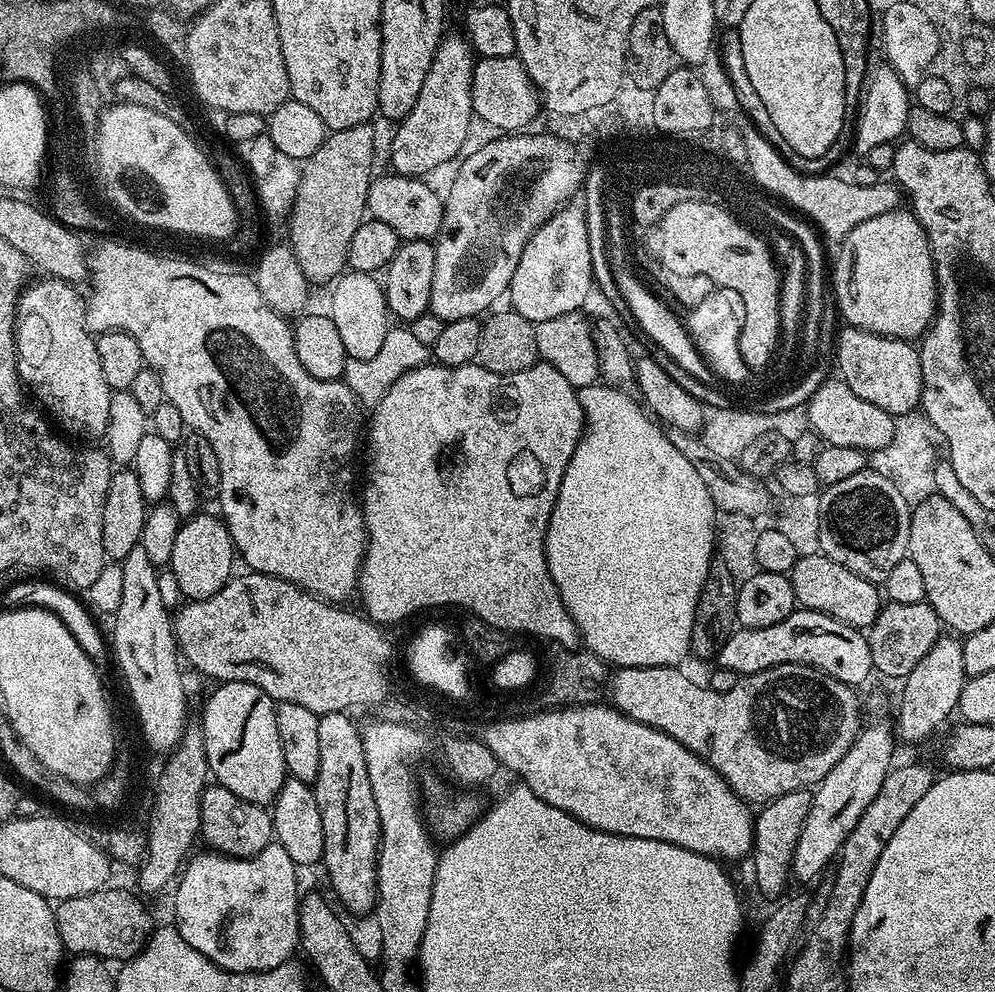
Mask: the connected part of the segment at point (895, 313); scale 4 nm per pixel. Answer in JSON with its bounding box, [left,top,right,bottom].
[836,210,936,341]

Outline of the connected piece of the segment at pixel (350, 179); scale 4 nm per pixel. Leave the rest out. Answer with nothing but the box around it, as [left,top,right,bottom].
[288,124,374,285]

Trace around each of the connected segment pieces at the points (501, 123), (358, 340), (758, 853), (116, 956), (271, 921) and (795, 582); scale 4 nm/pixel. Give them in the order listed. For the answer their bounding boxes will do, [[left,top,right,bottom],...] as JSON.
[[472,56,542,134],[330,270,390,360],[752,791,812,896],[55,886,154,962],[174,842,302,972],[790,550,882,629]]

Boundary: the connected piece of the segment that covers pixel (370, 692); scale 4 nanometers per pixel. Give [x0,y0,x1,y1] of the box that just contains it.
[174,571,392,717]

